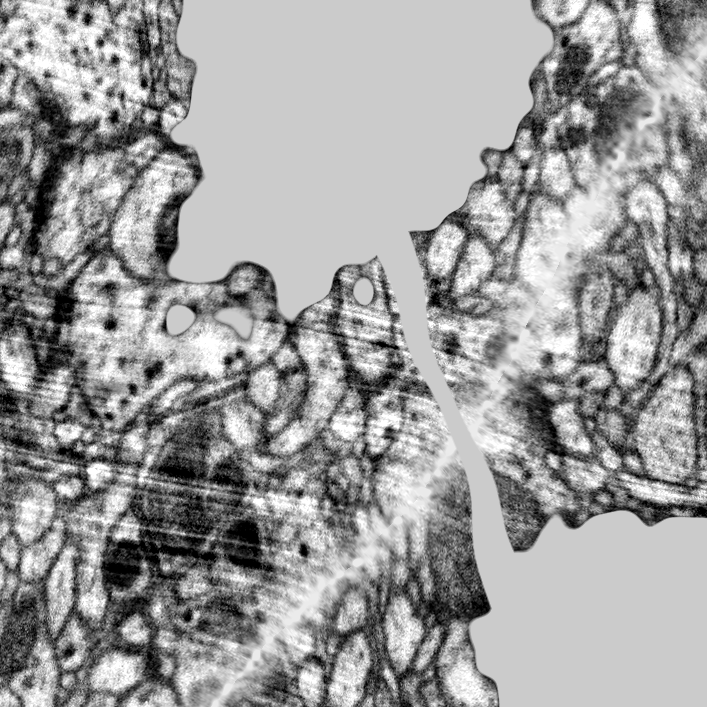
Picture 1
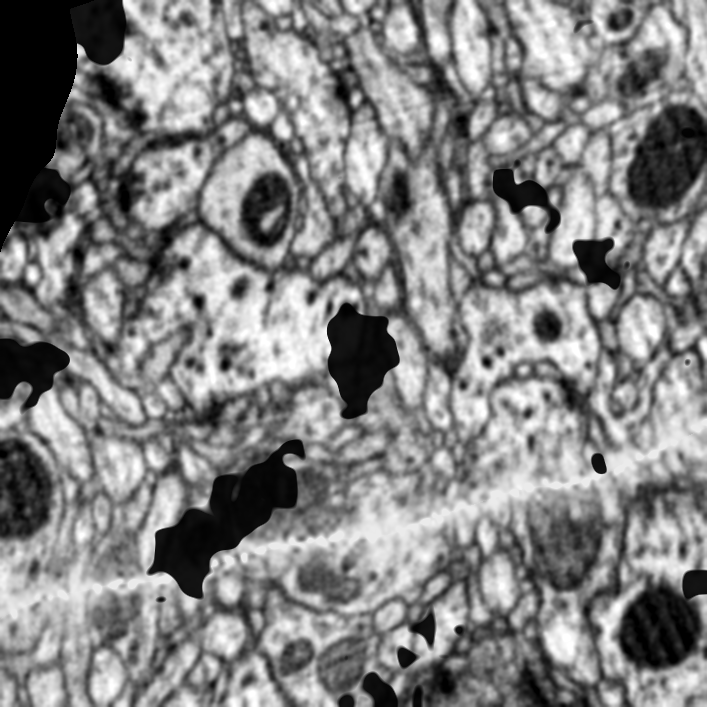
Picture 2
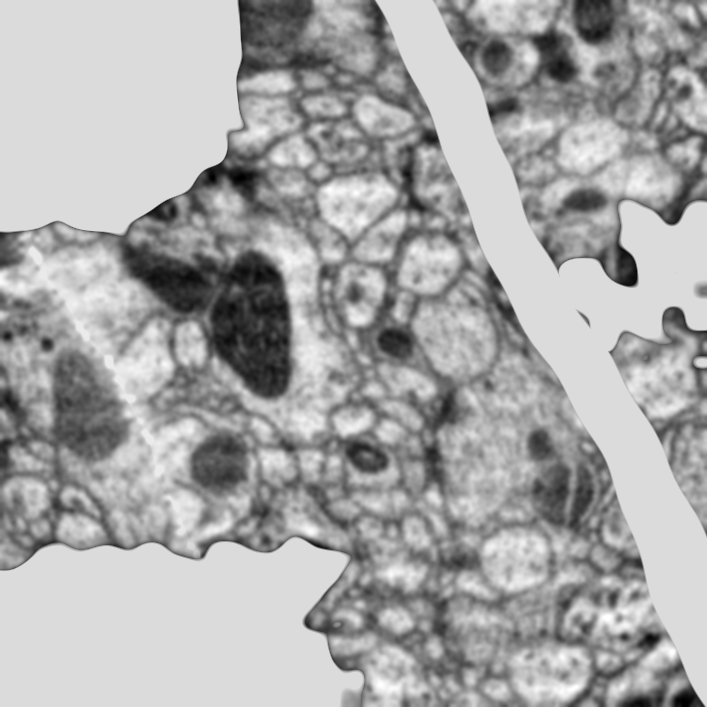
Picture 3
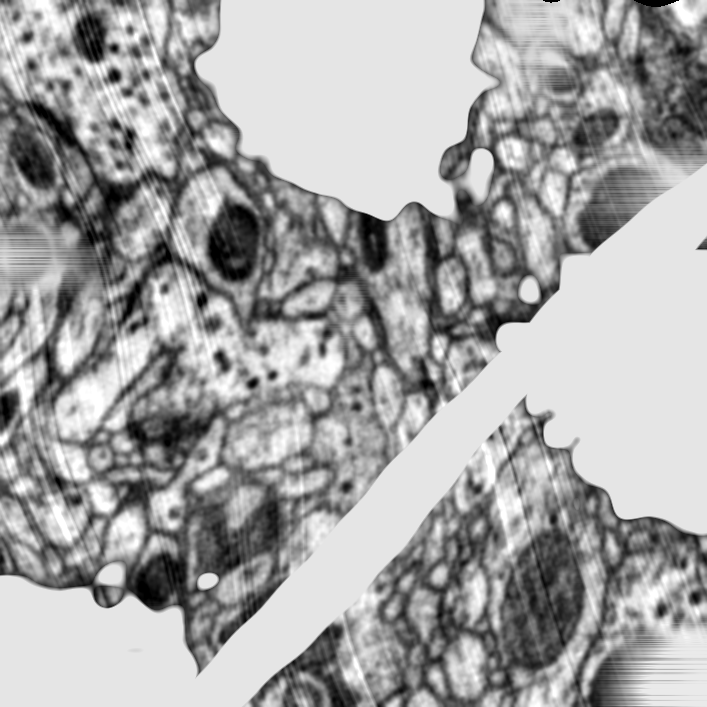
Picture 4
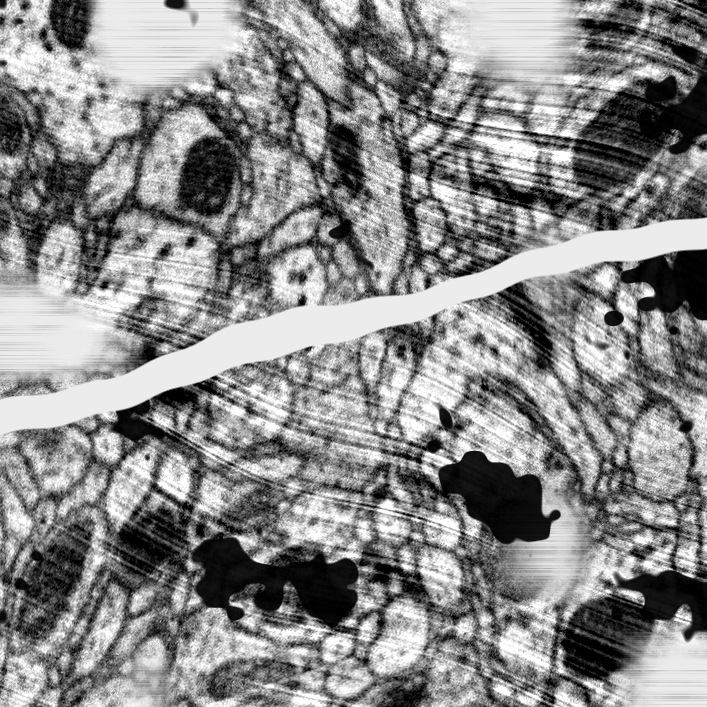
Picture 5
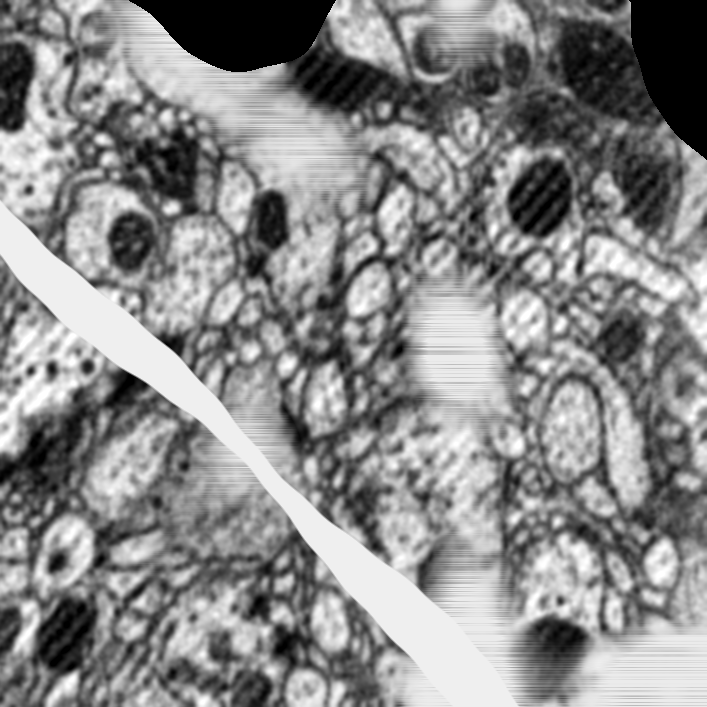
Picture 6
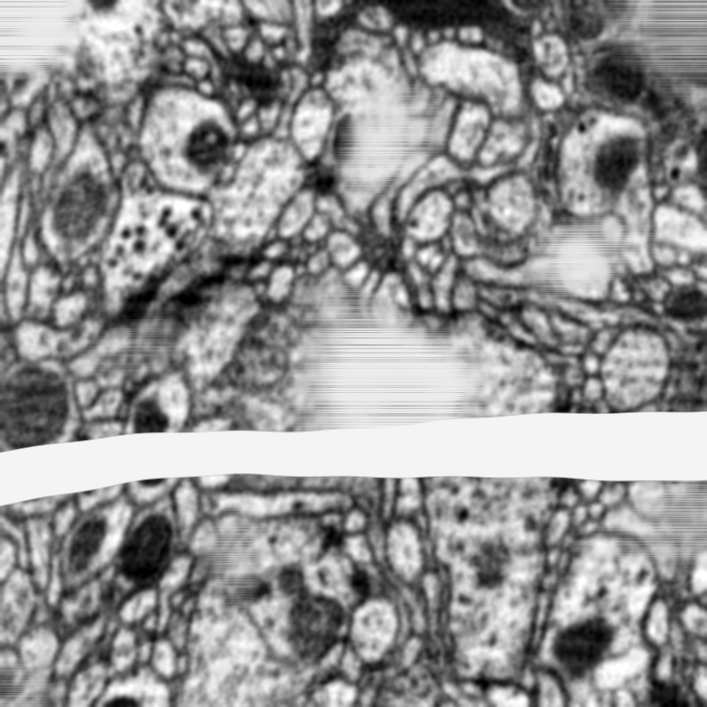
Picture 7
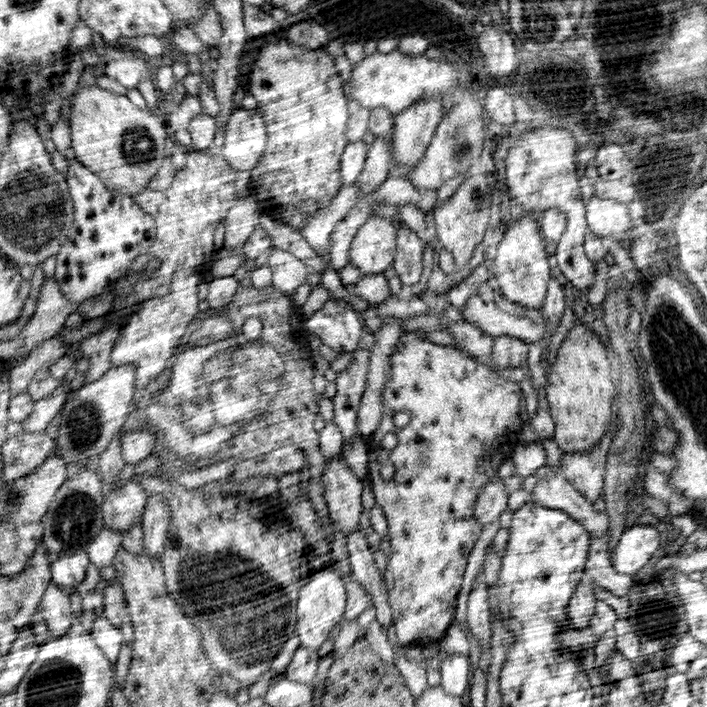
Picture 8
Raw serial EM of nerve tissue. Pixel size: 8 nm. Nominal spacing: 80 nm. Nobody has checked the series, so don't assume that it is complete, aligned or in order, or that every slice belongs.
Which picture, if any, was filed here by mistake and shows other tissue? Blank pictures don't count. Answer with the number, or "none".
3

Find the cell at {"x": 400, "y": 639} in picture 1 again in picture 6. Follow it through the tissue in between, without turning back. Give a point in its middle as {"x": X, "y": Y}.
{"x": 329, "y": 627}

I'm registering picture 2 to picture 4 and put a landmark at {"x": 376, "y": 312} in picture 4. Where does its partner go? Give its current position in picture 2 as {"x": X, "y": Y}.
{"x": 396, "y": 259}

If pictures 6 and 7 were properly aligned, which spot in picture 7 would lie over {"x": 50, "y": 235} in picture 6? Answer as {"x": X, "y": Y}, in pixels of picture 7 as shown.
{"x": 128, "y": 135}

